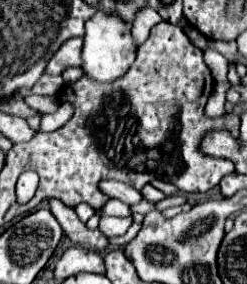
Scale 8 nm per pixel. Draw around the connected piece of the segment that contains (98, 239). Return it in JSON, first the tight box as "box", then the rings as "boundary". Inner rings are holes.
{"box":[49,199,107,251],"boundary":[[[49,199],[51,213],[59,219],[59,225],[63,227],[65,235],[75,243],[83,247],[93,247],[95,251],[103,251],[107,247],[107,237],[99,229],[89,229],[85,223],[81,223],[73,209],[65,207],[63,203],[57,203],[57,199]]]}

